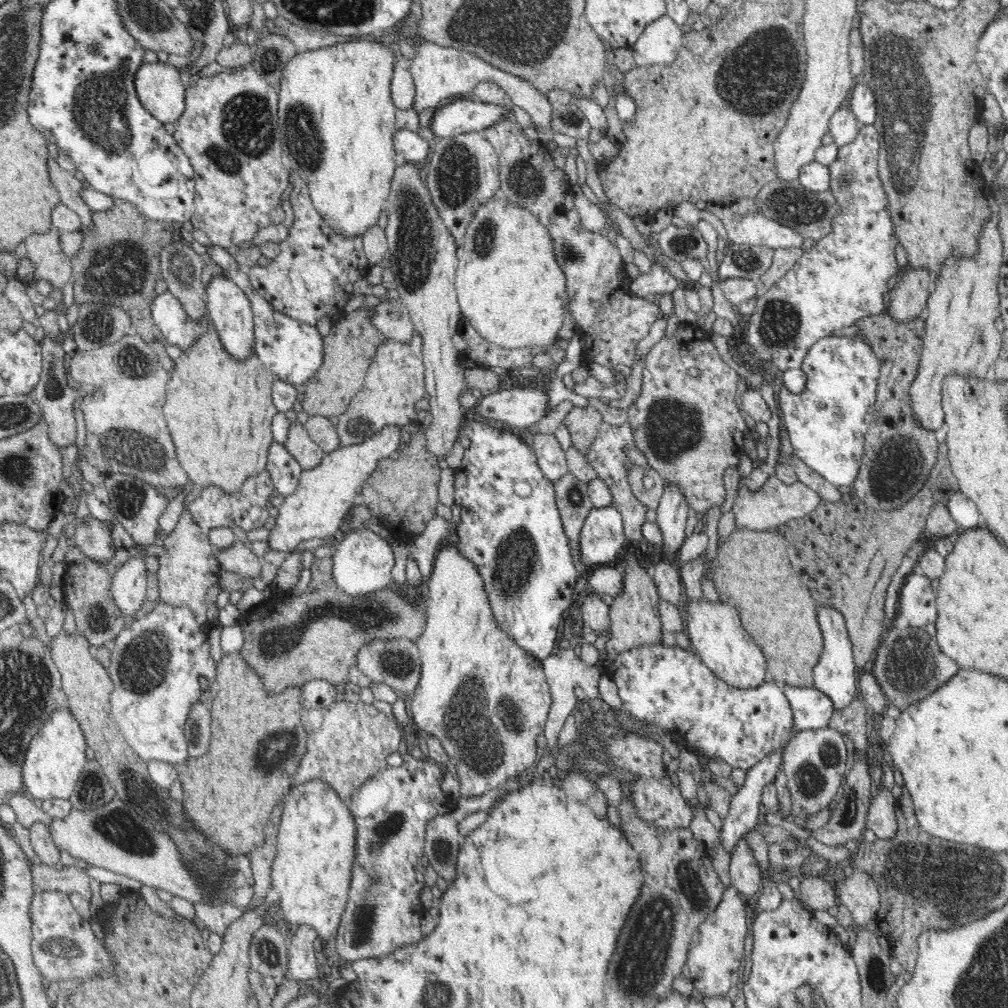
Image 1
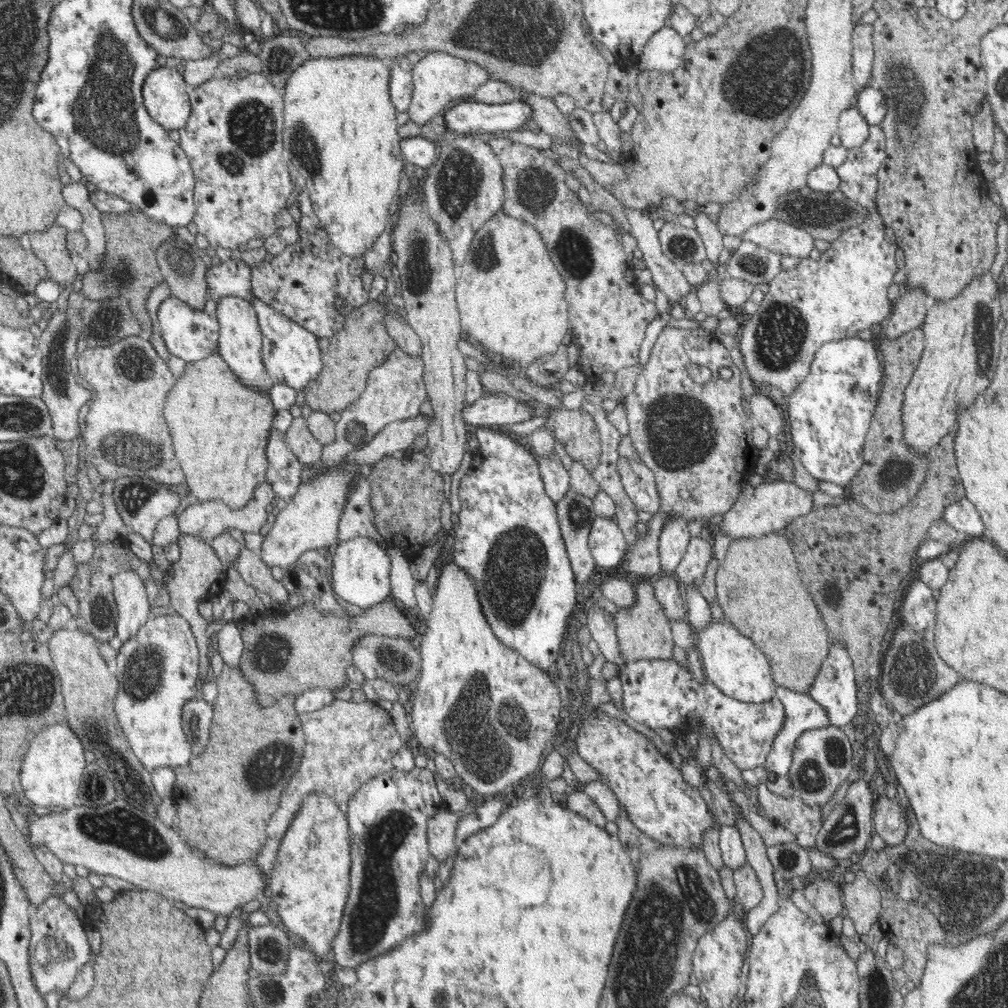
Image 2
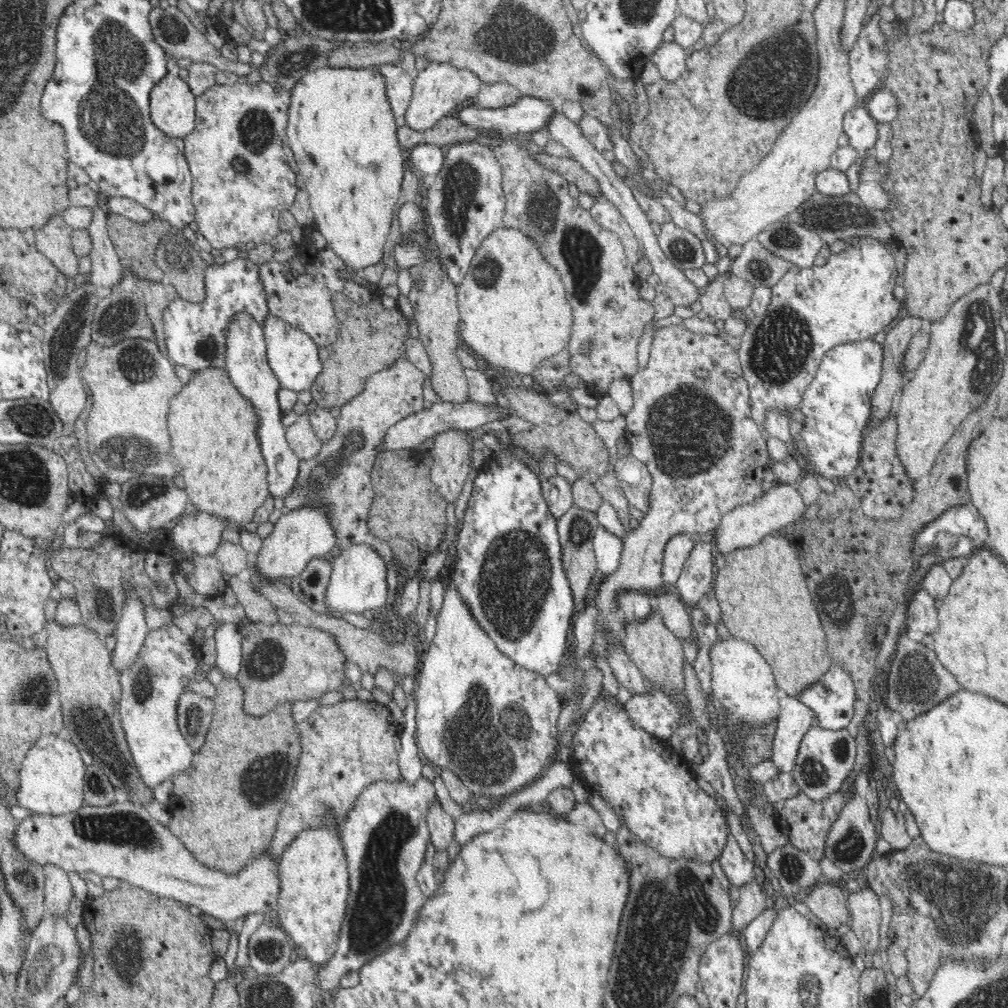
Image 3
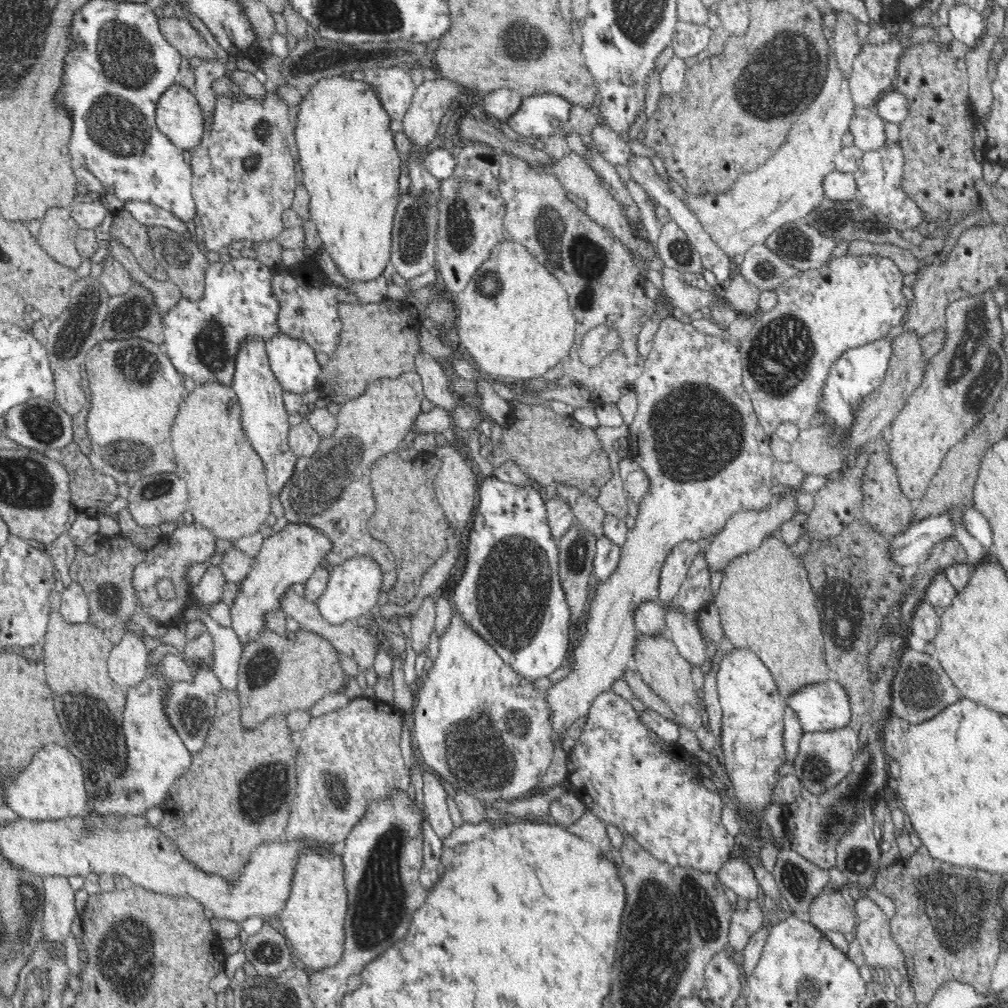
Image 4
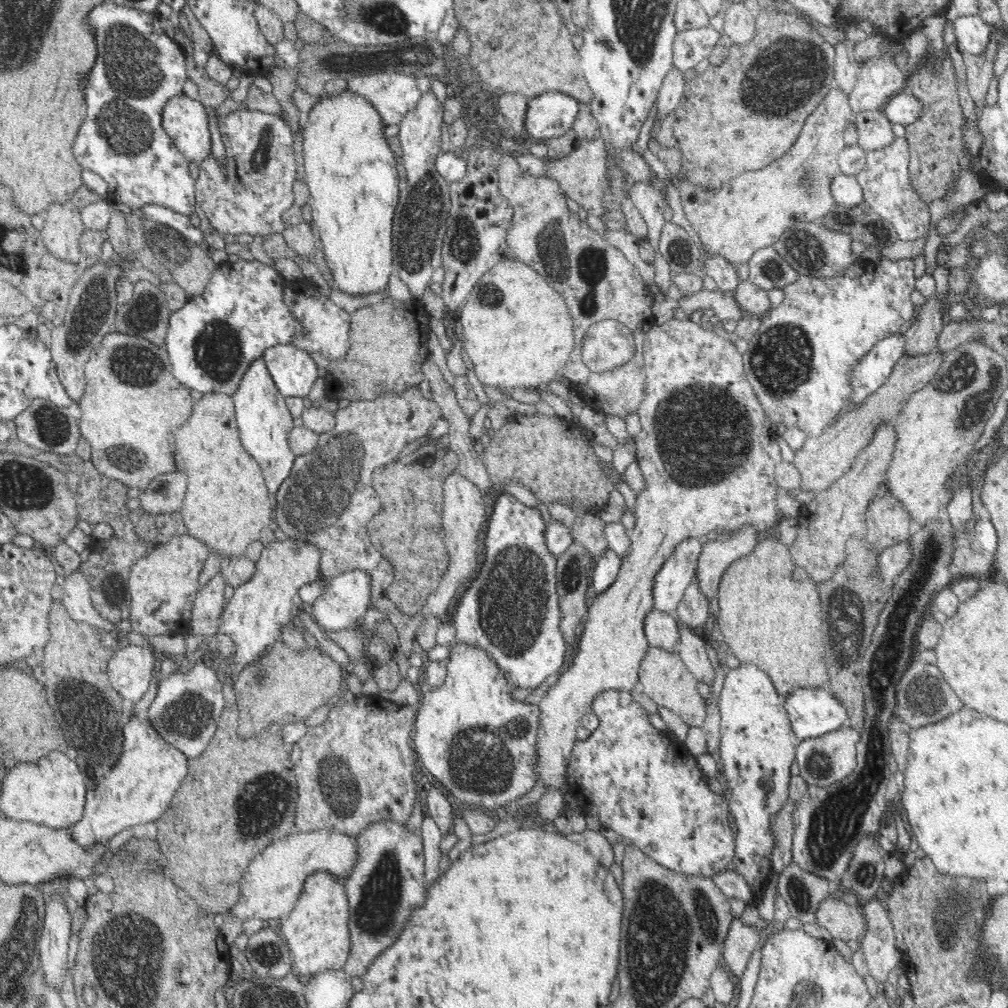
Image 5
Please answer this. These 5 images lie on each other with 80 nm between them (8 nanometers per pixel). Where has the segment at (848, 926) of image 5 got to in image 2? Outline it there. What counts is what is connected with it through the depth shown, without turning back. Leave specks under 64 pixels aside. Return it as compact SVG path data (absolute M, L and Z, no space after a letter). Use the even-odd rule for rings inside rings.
M814 880L802 889L807 901L821 914L825 925L830 926L834 917L845 914L840 885Z

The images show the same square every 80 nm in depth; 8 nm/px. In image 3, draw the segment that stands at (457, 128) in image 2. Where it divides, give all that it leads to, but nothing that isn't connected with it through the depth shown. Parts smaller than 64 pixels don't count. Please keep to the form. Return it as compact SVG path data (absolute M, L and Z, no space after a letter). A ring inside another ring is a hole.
M520 96L512 106L504 108L464 106L454 115L465 124L484 131L531 134L538 130L546 130L548 120L556 112L556 106L548 99Z

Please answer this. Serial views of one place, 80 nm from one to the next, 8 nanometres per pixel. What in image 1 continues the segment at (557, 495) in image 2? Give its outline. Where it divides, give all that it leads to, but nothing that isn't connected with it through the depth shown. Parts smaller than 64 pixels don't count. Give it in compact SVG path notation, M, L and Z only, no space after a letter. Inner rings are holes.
M535 435L533 451L544 477L550 483L558 483L569 472L565 453L554 435Z

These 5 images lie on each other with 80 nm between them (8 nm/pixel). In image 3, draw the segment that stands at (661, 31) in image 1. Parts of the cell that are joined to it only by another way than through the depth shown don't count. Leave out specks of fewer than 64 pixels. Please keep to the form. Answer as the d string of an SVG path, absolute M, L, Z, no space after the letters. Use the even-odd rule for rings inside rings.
M674 40L671 43L662 42L661 46L648 58L651 58L650 62L654 62L658 71L660 71L661 80L670 84L679 80L687 62L684 49Z

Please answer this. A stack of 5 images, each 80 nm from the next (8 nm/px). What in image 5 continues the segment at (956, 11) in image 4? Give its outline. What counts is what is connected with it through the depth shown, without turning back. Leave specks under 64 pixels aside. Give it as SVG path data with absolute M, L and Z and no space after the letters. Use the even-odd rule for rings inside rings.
M964 16L953 22L954 33L958 39L958 50L980 56L991 44L993 28L980 16Z

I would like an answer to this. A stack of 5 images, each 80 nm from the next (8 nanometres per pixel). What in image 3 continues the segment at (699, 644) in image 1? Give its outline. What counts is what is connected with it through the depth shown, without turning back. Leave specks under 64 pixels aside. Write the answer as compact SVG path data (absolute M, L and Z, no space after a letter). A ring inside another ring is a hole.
M729 635L727 639L719 639L710 648L712 659L712 690L715 702L723 706L727 712L729 728L738 728L740 724L749 724L762 728L772 718L779 718L780 692L775 683L773 670L766 659L752 648L752 644Z

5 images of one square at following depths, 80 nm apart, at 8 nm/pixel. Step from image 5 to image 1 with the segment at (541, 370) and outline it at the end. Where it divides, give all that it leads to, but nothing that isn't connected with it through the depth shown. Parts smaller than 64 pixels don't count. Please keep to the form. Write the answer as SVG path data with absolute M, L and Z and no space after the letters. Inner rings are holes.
M500 191L476 210L476 216L466 229L464 242L457 250L459 264L455 289L461 316L467 318L482 338L502 348L518 350L539 346L545 348L546 353L554 354L554 344L564 322L566 280L554 258L552 241L548 229L527 208L511 204Z

